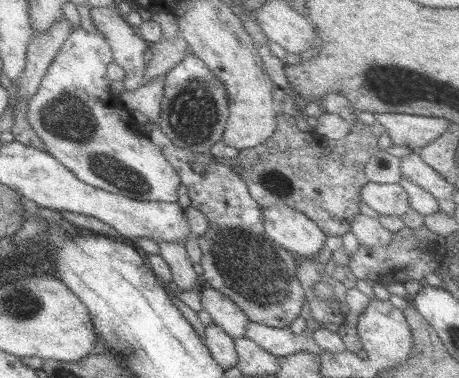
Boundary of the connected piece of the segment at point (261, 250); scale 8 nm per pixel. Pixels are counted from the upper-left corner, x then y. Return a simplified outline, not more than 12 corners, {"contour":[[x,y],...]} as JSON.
{"contour":[[140,125],[208,219],[205,286],[251,322],[288,328],[306,304],[290,251],[231,166],[190,166]]}

